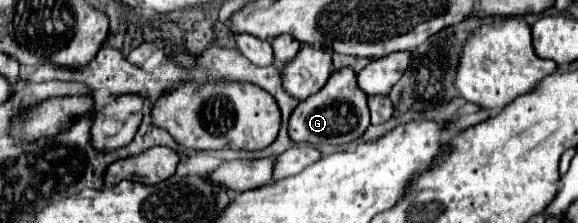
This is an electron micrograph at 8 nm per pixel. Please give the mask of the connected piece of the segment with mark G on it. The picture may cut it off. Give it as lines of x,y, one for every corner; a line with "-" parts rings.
342,68
336,70
330,76
330,82
326,86
302,100
296,108
294,114
290,116
290,126
288,134
294,142
306,142
306,144
348,144
358,140
364,130
370,124
370,114
368,114
368,104
366,104
366,94
356,84
356,74
352,68

